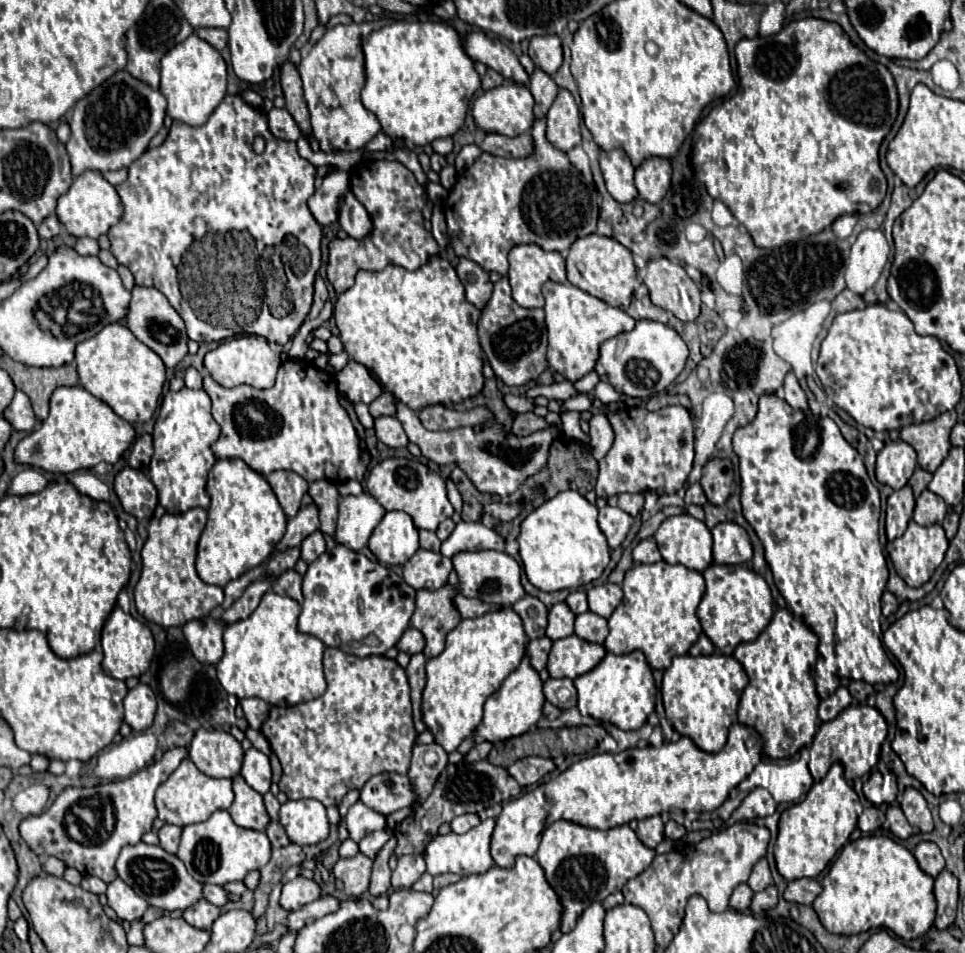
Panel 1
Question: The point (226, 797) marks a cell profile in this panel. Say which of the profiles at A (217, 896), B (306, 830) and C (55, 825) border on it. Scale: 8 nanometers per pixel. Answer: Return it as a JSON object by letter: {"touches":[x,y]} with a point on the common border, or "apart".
{"A":"apart","B":"apart","C":{"touches":[162,783]}}

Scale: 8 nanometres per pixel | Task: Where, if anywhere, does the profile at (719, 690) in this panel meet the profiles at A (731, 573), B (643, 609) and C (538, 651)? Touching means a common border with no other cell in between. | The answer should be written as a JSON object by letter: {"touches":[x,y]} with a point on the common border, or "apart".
{"A":{"touches":[724,653]},"B":{"touches":[672,660]},"C":"apart"}

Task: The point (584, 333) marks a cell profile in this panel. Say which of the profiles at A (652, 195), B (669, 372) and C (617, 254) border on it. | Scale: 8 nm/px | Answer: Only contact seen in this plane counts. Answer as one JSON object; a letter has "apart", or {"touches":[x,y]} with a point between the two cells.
{"A":"apart","B":{"touches":[609,339]},"C":{"touches":[594,296]}}

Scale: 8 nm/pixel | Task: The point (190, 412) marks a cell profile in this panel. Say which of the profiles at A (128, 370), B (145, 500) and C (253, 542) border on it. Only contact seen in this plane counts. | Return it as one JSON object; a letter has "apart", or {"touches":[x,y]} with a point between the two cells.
{"A":{"touches":[157,409]},"B":{"touches":[154,486]},"C":{"touches":[206,484]}}

